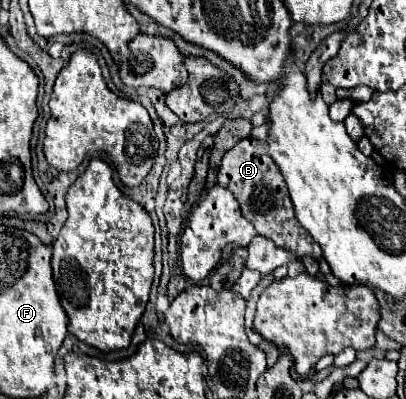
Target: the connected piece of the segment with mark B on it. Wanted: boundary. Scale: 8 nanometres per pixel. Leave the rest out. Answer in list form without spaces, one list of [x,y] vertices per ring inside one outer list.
[[[244,138],[242,142],[238,142],[238,146],[234,146],[234,150],[228,150],[228,154],[222,158],[222,164],[218,170],[218,184],[222,184],[224,188],[228,188],[234,194],[234,198],[240,204],[242,216],[254,224],[254,228],[260,236],[266,236],[276,246],[290,250],[298,260],[302,260],[304,256],[310,256],[314,260],[322,258],[320,246],[298,224],[286,182],[284,182],[282,174],[278,172],[278,168],[274,166],[272,158],[268,158],[264,142]]]

